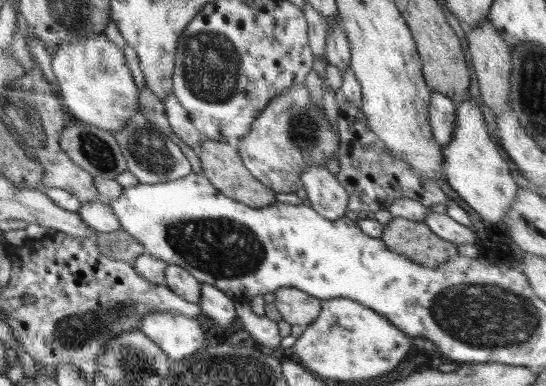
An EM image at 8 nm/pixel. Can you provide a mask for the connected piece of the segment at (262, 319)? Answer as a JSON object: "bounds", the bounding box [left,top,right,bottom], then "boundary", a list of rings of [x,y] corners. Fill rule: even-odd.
{"bounds":[235,301,281,349],"boundary":[[[250,301],[235,303],[236,316],[242,322],[244,329],[264,348],[281,349],[278,324],[266,316],[258,316],[252,312]]]}

